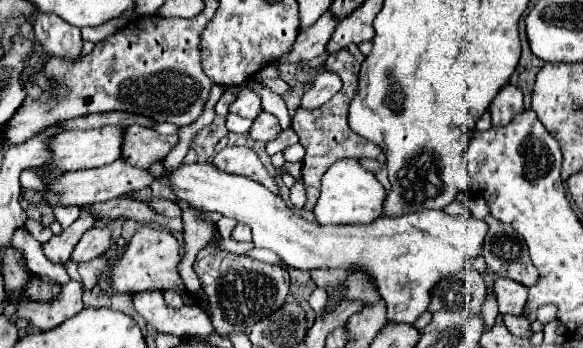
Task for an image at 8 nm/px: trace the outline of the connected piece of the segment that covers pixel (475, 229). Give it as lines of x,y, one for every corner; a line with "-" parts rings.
164,162
148,168
154,180
166,180
178,200
204,212
220,212
252,228
254,246
276,252
286,264
298,270
342,268
350,272
368,272
378,284
380,296
388,304
388,320
414,324
428,308
430,292
436,282
468,266
480,254
486,222
472,216
448,216
442,210
420,210
406,216
380,216
370,224
312,224
298,216
286,202
244,176
218,170
212,164
182,164
166,170

